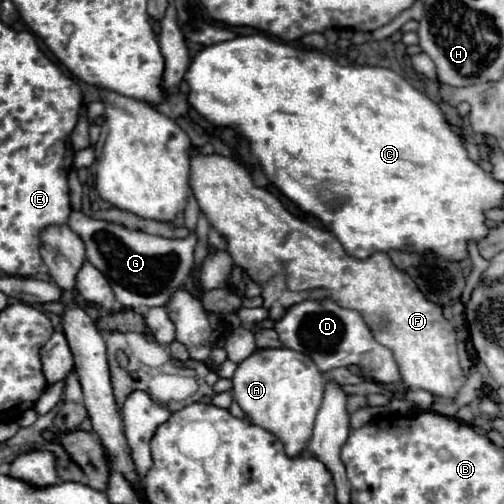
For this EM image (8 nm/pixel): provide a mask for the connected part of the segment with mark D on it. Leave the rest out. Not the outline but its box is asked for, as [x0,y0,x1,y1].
[275,300,401,384]

